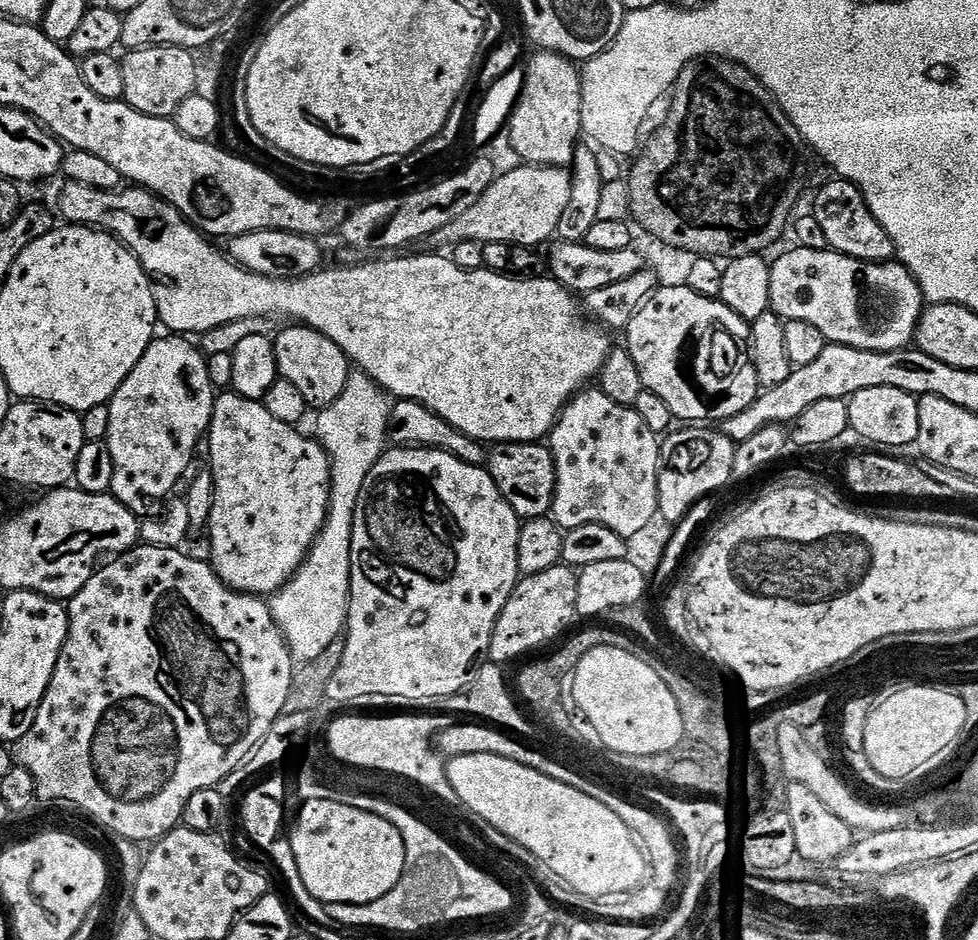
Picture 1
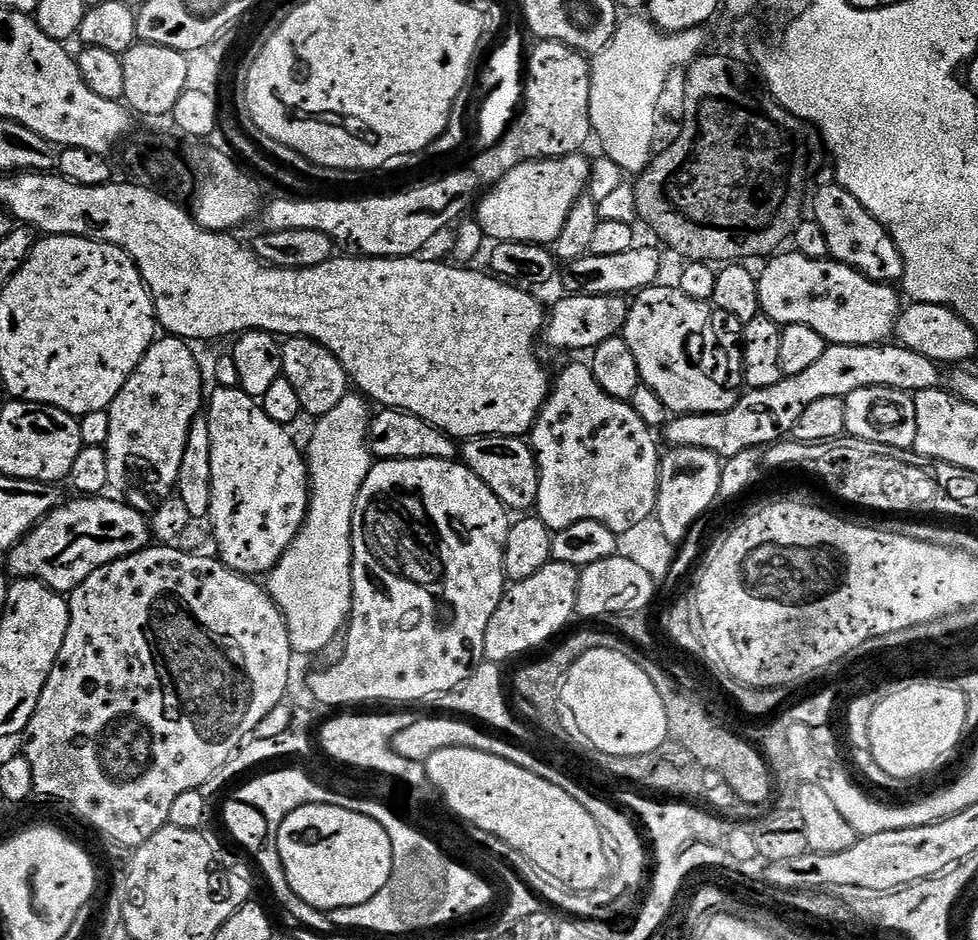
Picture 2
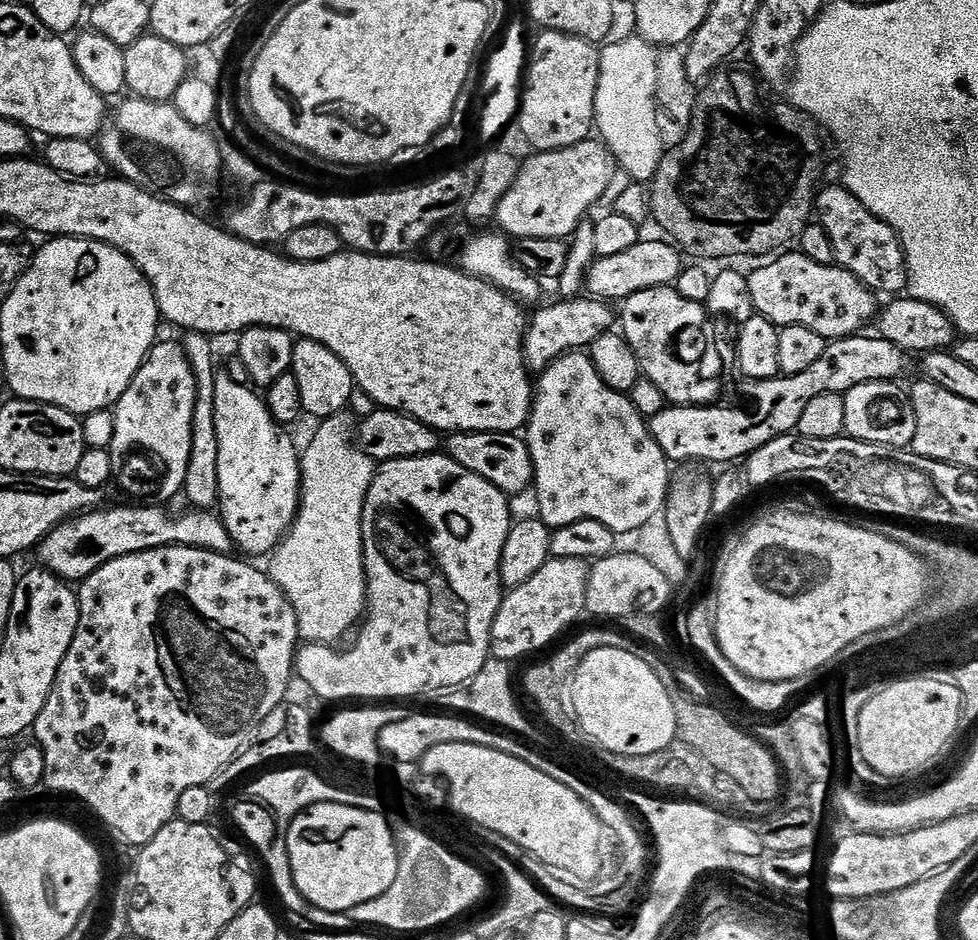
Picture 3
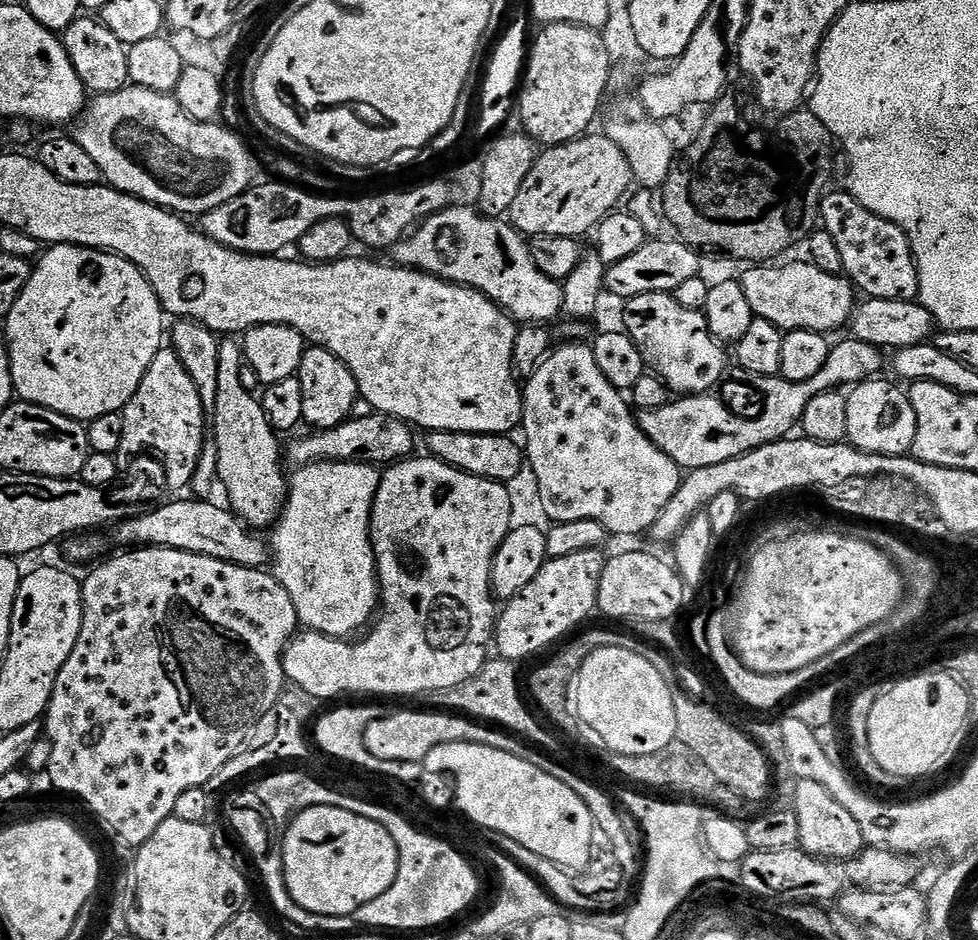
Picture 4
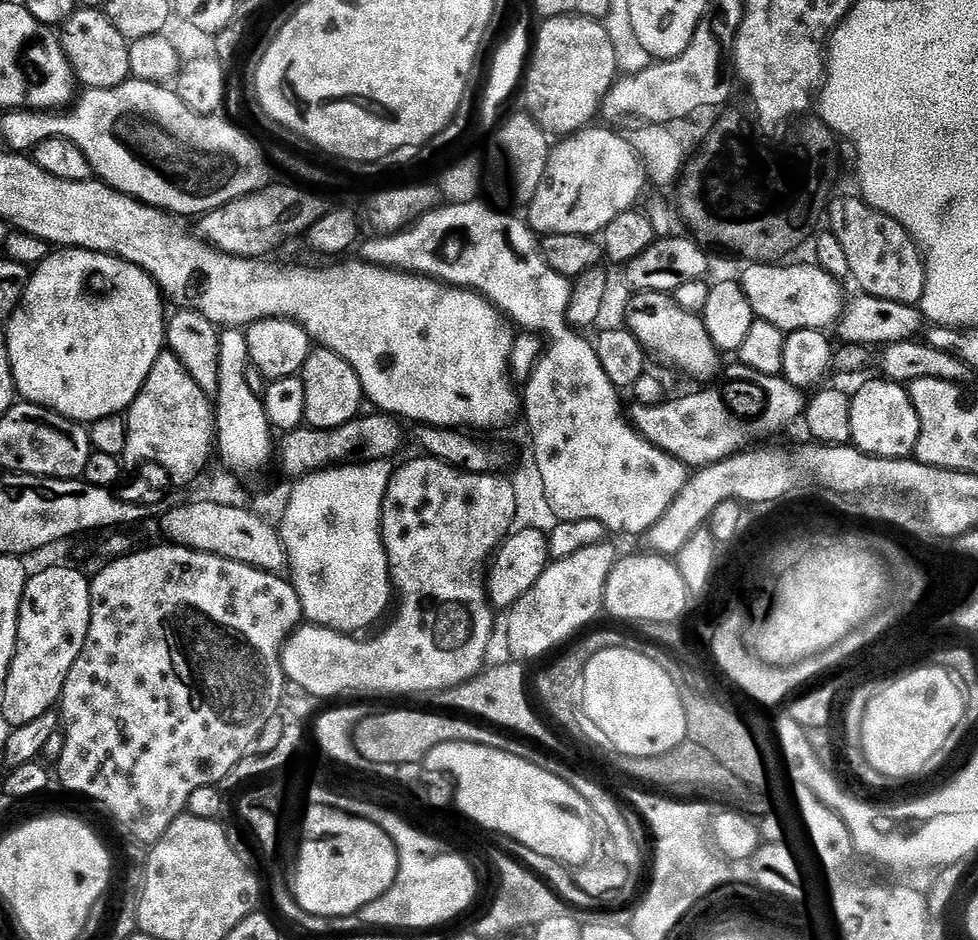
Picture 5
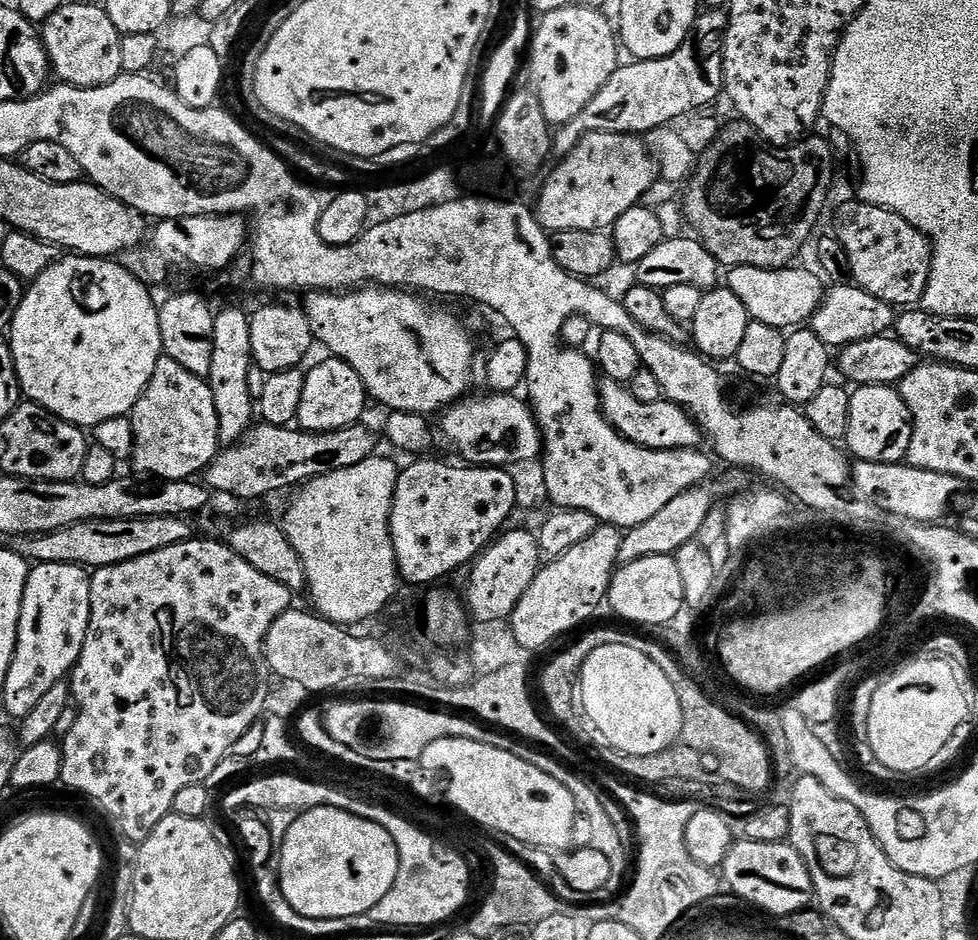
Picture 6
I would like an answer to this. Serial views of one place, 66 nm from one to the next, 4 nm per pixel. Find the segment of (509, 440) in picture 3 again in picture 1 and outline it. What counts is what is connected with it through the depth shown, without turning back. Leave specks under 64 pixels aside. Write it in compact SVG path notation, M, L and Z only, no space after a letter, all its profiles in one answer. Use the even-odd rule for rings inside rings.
M533 442L531 444L497 444L487 450L489 452L486 467L490 478L494 478L494 486L498 486L502 498L516 511L521 521L547 517L551 513L552 499L556 493L556 460L552 457L551 447L540 442Z

